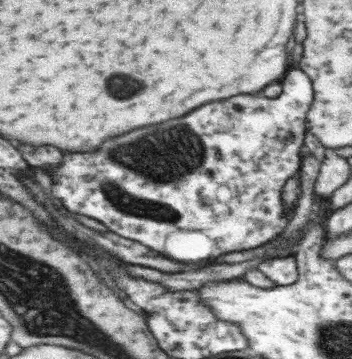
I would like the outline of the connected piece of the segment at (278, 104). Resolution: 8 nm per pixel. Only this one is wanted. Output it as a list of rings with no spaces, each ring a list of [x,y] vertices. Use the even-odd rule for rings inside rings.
[[[290,68],[288,74],[284,74],[280,82],[282,90],[276,98],[264,98],[260,94],[240,94],[236,98],[228,98],[228,102],[214,102],[208,106],[202,106],[200,110],[194,110],[192,114],[184,118],[176,118],[172,122],[164,122],[160,126],[148,126],[144,130],[134,130],[132,134],[124,134],[120,138],[112,138],[104,144],[104,150],[98,150],[96,154],[72,154],[70,160],[62,164],[62,168],[52,172],[51,194],[58,198],[70,213],[83,214],[90,218],[104,222],[108,230],[149,246],[152,250],[164,254],[170,260],[184,262],[184,264],[204,264],[214,262],[216,258],[240,250],[256,249],[258,246],[274,240],[280,231],[286,227],[286,212],[282,208],[282,185],[292,178],[298,170],[298,148],[304,140],[304,114],[312,100],[312,88],[310,80],[304,72]]]

